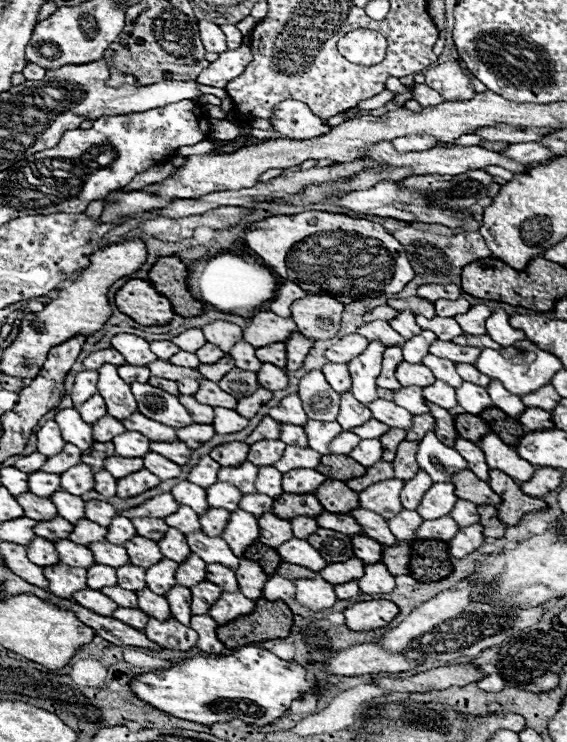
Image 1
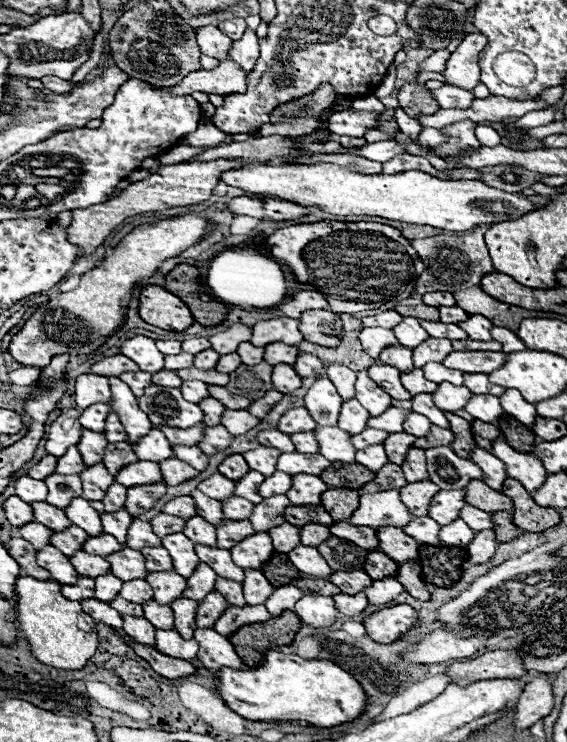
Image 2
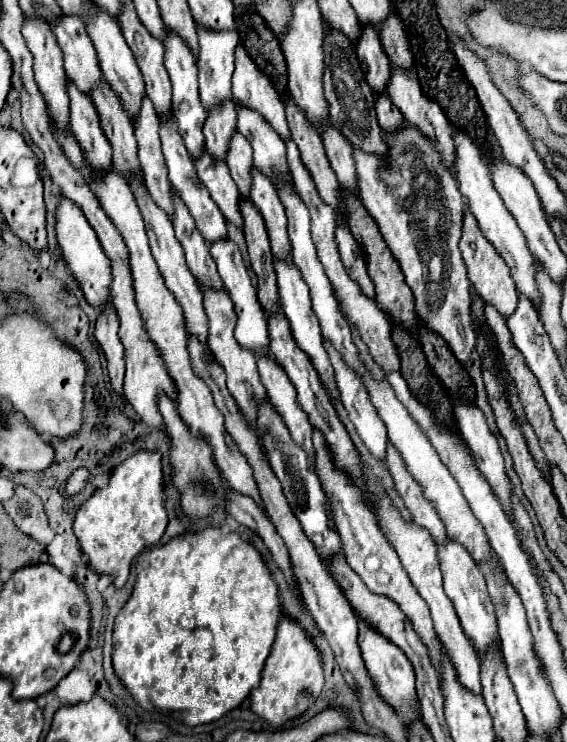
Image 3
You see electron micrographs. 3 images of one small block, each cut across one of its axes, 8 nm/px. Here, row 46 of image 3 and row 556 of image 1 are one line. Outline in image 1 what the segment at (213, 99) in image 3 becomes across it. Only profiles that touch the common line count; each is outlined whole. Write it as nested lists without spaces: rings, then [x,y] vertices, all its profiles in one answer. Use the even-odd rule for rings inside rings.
[[[196,532],[196,534],[186,534],[186,540],[190,550],[198,554],[206,564],[224,564],[234,570],[240,562],[240,558],[236,558],[230,552],[228,544],[222,538],[210,538],[204,532]]]

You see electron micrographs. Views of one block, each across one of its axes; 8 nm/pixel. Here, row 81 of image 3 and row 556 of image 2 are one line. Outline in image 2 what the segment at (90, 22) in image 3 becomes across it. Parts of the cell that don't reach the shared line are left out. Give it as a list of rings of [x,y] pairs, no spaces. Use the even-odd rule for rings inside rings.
[[[124,548],[120,552],[108,554],[106,556],[110,562],[110,572],[122,578],[124,582],[130,578],[144,578],[146,576],[146,566],[144,566],[144,556],[138,550]]]

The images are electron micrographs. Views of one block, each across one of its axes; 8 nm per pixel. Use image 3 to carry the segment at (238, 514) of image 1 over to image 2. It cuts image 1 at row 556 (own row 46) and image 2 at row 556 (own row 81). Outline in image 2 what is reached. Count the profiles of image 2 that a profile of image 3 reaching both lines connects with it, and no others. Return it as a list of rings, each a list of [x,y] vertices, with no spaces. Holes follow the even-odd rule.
[[[256,532],[240,540],[230,552],[232,552],[232,560],[236,562],[236,566],[260,570],[262,564],[272,556],[274,548],[272,548],[272,540],[268,532]]]

